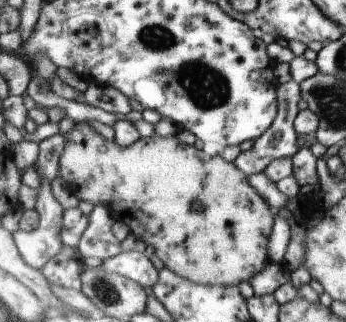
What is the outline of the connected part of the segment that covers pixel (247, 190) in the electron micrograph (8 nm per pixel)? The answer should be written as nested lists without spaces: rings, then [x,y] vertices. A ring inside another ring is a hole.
[[[77,123],[75,129],[67,133],[65,137],[67,138],[67,143],[65,144],[65,151],[61,156],[60,172],[70,191],[80,200],[86,200],[95,206],[105,205],[109,207],[115,217],[132,229],[131,233],[137,239],[142,240],[146,245],[155,247],[156,254],[164,262],[166,267],[169,267],[169,269],[175,271],[181,277],[187,277],[192,282],[203,285],[225,285],[225,287],[229,287],[229,285],[239,285],[243,282],[251,284],[255,277],[259,277],[259,273],[263,273],[272,264],[267,245],[269,245],[269,237],[271,237],[273,227],[275,227],[276,211],[269,205],[265,197],[251,185],[249,176],[235,161],[226,161],[221,155],[212,156],[210,153],[207,153],[207,150],[199,142],[193,146],[185,145],[176,136],[162,137],[154,135],[149,138],[140,139],[129,147],[121,148],[115,143],[115,140],[113,143],[107,143],[107,139],[103,139],[103,135],[95,131],[91,125]],[[197,201],[203,204],[203,211],[195,211],[193,209],[193,205]]]

